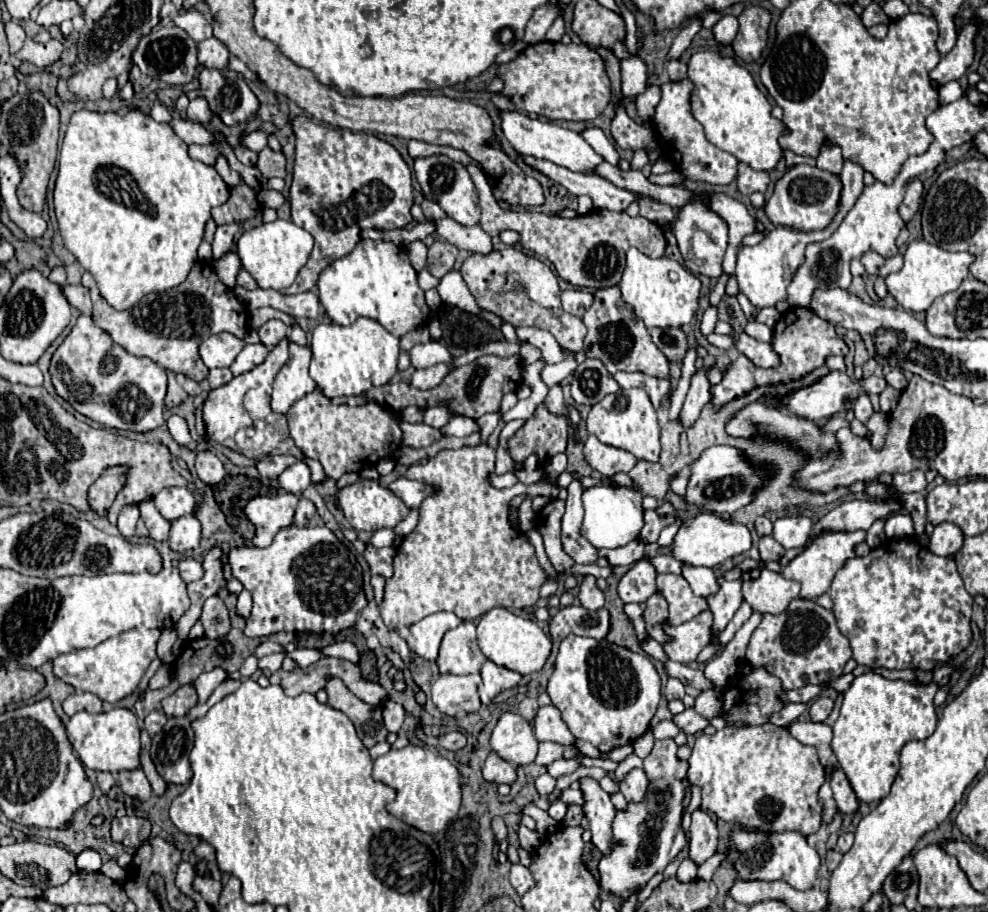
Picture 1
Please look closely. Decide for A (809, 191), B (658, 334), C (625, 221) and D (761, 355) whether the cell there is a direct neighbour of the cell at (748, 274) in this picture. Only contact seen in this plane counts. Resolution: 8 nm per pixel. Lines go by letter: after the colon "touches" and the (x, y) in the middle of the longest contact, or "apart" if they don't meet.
A: touches (795, 228)
B: apart
C: apart
D: apart

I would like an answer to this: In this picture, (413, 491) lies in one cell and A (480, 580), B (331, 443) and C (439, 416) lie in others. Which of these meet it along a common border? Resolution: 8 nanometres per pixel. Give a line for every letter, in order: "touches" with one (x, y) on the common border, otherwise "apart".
A: touches (425, 483)
B: apart
C: apart

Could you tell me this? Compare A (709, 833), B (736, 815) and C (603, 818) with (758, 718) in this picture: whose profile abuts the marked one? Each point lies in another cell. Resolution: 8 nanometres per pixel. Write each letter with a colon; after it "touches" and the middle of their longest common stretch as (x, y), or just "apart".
A: apart
B: touches (749, 725)
C: apart

